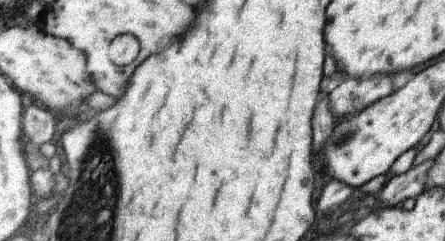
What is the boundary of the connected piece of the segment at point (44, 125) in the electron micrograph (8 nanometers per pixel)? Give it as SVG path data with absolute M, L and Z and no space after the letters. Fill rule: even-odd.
M33 102L32 105L24 109L23 121L24 136L31 143L43 146L45 142L51 142L57 134L55 116L39 102Z

